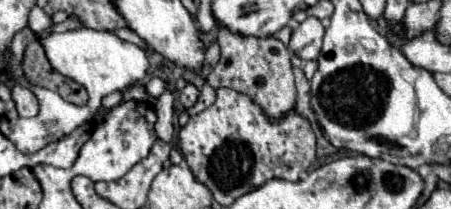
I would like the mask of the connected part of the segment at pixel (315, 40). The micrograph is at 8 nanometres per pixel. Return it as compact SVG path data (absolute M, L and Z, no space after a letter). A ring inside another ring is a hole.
M308 18L292 32L288 48L302 60L316 60L322 50L324 26L318 18Z

